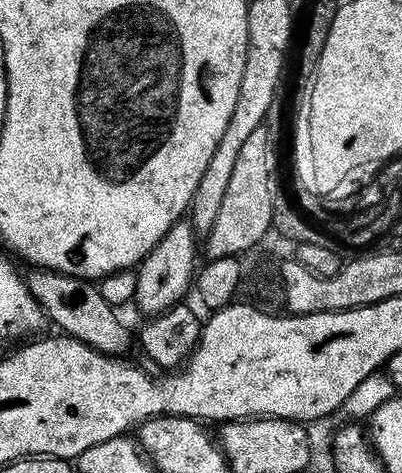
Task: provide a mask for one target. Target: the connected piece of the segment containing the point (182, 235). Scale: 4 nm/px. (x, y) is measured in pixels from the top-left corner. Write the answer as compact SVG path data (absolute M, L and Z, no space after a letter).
M181 219L176 221L158 239L158 243L140 262L135 270L137 289L134 298L134 305L144 312L144 315L157 315L166 312L173 305L181 300L184 292L189 292L194 281L194 274L198 268L196 253L198 257L198 234L192 227L191 220Z

